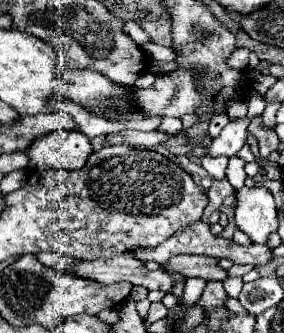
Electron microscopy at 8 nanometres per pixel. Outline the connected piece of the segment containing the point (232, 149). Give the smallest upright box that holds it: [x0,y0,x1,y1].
[194,119,248,159]

